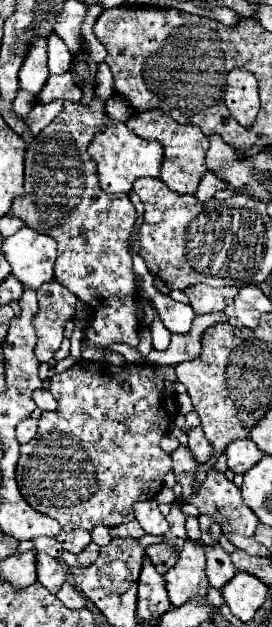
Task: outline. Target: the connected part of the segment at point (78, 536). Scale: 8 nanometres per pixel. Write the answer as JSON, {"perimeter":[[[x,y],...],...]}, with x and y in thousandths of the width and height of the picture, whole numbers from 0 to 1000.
{"perimeter":[[[224,845],[210,852],[210,861],[224,864],[232,877],[268,880],[268,884],[290,884],[290,877],[305,877],[335,864],[335,852],[320,845],[261,845],[261,848]]]}

